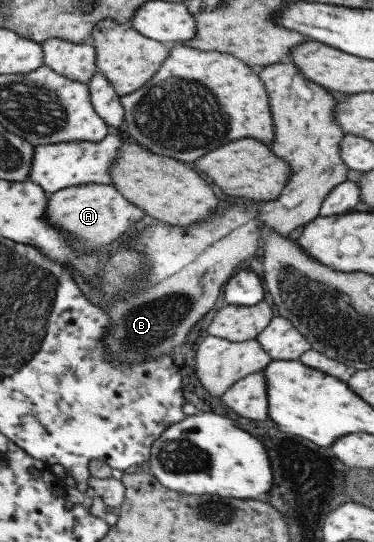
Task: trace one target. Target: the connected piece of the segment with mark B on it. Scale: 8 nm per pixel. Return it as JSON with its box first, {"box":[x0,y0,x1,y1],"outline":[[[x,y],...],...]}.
{"box":[103,60,348,367],"outline":[[[288,60],[259,67],[257,68],[257,74],[259,80],[262,82],[262,85],[265,87],[272,121],[274,121],[274,139],[272,140],[272,145],[270,145],[269,149],[277,158],[286,161],[287,165],[290,166],[291,169],[290,177],[287,179],[282,192],[280,192],[280,196],[272,200],[272,202],[268,201],[256,203],[251,201],[250,205],[230,205],[230,207],[226,207],[224,211],[218,211],[218,213],[214,211],[210,219],[206,219],[206,221],[198,221],[198,223],[190,225],[188,229],[182,229],[182,227],[178,229],[178,226],[170,225],[152,225],[151,227],[144,228],[144,231],[140,231],[140,235],[134,235],[134,237],[136,237],[136,239],[134,239],[134,241],[136,241],[134,245],[138,245],[138,239],[140,239],[140,243],[142,243],[142,251],[144,251],[144,255],[146,255],[146,265],[148,265],[148,277],[146,277],[146,283],[144,283],[142,287],[138,287],[138,291],[136,291],[136,293],[132,293],[132,297],[130,297],[130,299],[126,299],[126,301],[112,301],[112,303],[108,303],[108,315],[110,315],[112,325],[110,325],[108,335],[106,335],[106,349],[103,349],[103,356],[106,359],[116,358],[119,362],[128,364],[131,367],[134,362],[141,362],[144,358],[155,358],[164,354],[170,355],[172,347],[176,347],[177,345],[184,343],[188,329],[190,329],[190,327],[192,327],[192,325],[194,325],[194,323],[202,317],[202,313],[205,314],[206,311],[210,311],[210,309],[212,309],[212,306],[216,303],[216,297],[218,297],[218,293],[220,293],[220,289],[222,289],[222,283],[224,283],[224,281],[226,281],[226,279],[228,279],[228,277],[236,271],[236,265],[244,261],[246,257],[251,258],[252,255],[254,255],[258,248],[258,239],[261,238],[259,231],[262,230],[262,226],[266,226],[271,230],[277,231],[280,235],[288,235],[292,229],[304,226],[312,221],[312,219],[315,219],[318,216],[318,211],[320,211],[320,205],[326,198],[326,195],[328,195],[328,192],[336,187],[336,185],[346,180],[346,171],[348,171],[348,168],[342,159],[340,159],[339,154],[339,145],[343,136],[343,131],[335,120],[336,101],[334,100],[334,97],[332,97],[330,90],[319,86],[317,83],[311,82],[309,79],[306,79],[302,75],[302,72],[297,70],[297,67]]]}

